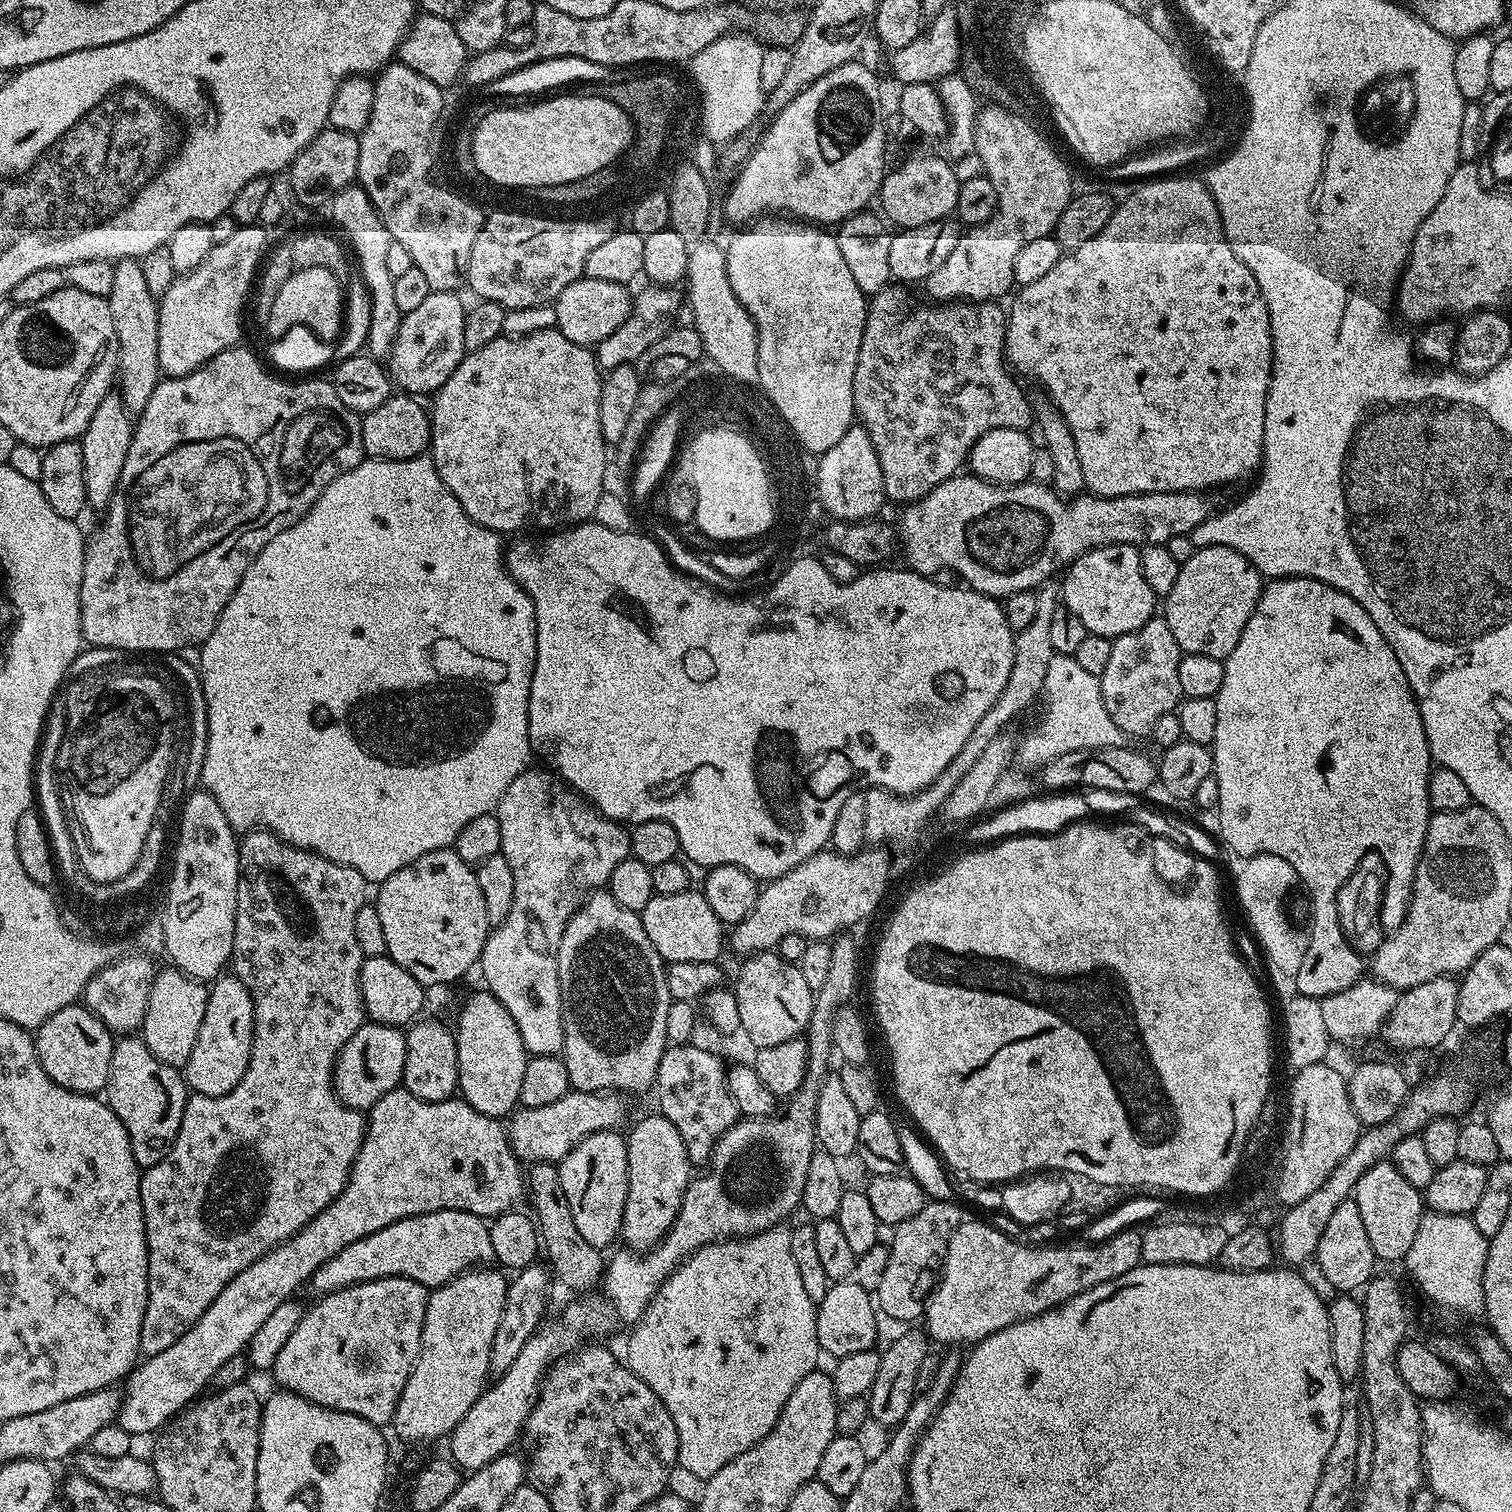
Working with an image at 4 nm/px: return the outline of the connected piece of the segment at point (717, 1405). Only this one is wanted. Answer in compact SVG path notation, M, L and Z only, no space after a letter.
M777 1226L759 1232L753 1236L741 1236L730 1240L715 1240L713 1244L704 1244L698 1251L692 1253L688 1259L684 1260L675 1268L671 1274L662 1282L662 1286L652 1296L651 1302L646 1306L646 1310L640 1315L639 1320L631 1325L628 1336L628 1356L626 1363L630 1371L670 1410L670 1418L674 1418L674 1430L678 1430L678 1464L685 1468L692 1476L697 1476L700 1482L709 1480L726 1462L734 1462L738 1454L750 1450L759 1440L766 1438L770 1430L778 1422L782 1414L782 1406L786 1406L786 1398L794 1394L794 1386L806 1378L806 1374L817 1371L816 1364L822 1357L822 1349L818 1342L818 1315L816 1305L812 1303L810 1294L806 1294L802 1287L802 1278L798 1274L798 1265L794 1262L794 1254L790 1254L790 1231L787 1227Z

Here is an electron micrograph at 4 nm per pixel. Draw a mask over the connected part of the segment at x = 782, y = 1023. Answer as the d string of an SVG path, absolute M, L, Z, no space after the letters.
M776 950L753 952L745 960L748 961L741 966L734 985L740 1032L748 1035L756 1050L803 1037L810 1022L814 993L806 986L800 967L783 960Z

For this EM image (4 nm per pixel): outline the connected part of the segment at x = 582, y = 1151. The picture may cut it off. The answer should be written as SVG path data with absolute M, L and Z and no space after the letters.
M616 1130L590 1134L586 1138L582 1138L582 1142L578 1142L578 1146L574 1146L574 1150L570 1150L570 1154L566 1154L566 1158L558 1161L562 1190L570 1202L570 1211L574 1222L578 1225L578 1231L582 1234L582 1238L586 1238L586 1242L590 1242L590 1246L601 1250L607 1249L607 1244L618 1240L622 1226L622 1210L626 1210L628 1142L623 1135L619 1136L620 1134Z

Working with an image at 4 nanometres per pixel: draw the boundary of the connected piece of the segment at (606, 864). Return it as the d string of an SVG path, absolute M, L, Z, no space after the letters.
M548 770L532 771L518 774L518 778L506 786L506 794L502 794L500 807L494 813L502 826L500 851L506 862L510 862L510 870L514 874L514 902L504 921L489 931L478 961L478 972L488 983L485 984L487 991L493 992L498 1002L510 1010L510 1018L514 1018L528 1053L533 1056L560 1056L564 1050L564 1023L556 961L558 942L562 942L562 934L580 905L593 892L607 885L618 862L629 859L630 838L629 829L621 821L602 815L559 776Z

